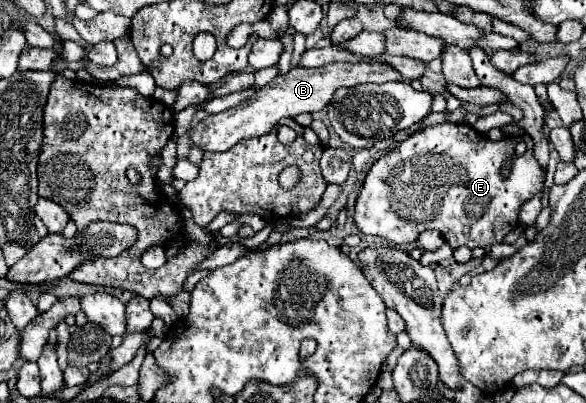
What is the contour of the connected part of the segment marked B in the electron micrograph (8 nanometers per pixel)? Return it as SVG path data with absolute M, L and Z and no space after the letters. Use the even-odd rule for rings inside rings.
M328 63L318 69L298 67L290 69L286 75L274 77L264 89L256 91L250 99L242 101L238 107L232 107L228 111L222 111L218 115L208 115L196 123L196 127L190 129L190 145L198 147L202 151L222 153L232 149L238 141L250 139L250 137L262 137L270 133L280 119L284 117L296 117L300 113L316 113L324 109L340 87L354 87L362 83L386 83L386 81L402 81L400 73L390 69L390 65L378 65L378 63Z

